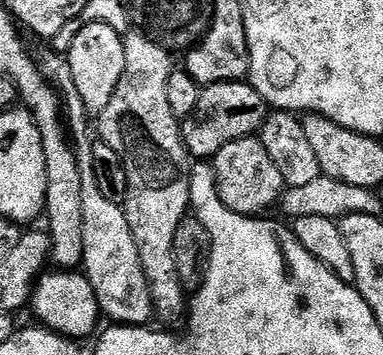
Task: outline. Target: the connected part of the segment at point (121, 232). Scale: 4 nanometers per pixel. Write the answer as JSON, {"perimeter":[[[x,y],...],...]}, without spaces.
{"perimeter":[[[46,53],[40,57],[42,74],[46,80],[58,90],[64,102],[64,117],[72,134],[72,144],[78,155],[82,168],[84,183],[84,259],[81,268],[96,291],[98,308],[111,318],[111,322],[120,325],[149,326],[155,320],[154,300],[150,294],[148,279],[144,267],[140,263],[140,251],[136,247],[136,239],[132,239],[132,227],[128,227],[126,210],[122,205],[107,199],[96,183],[94,174],[94,145],[86,138],[86,121],[88,114],[84,107],[84,99],[80,99],[80,91],[76,91],[76,83],[72,79],[69,60],[58,53]]]}

